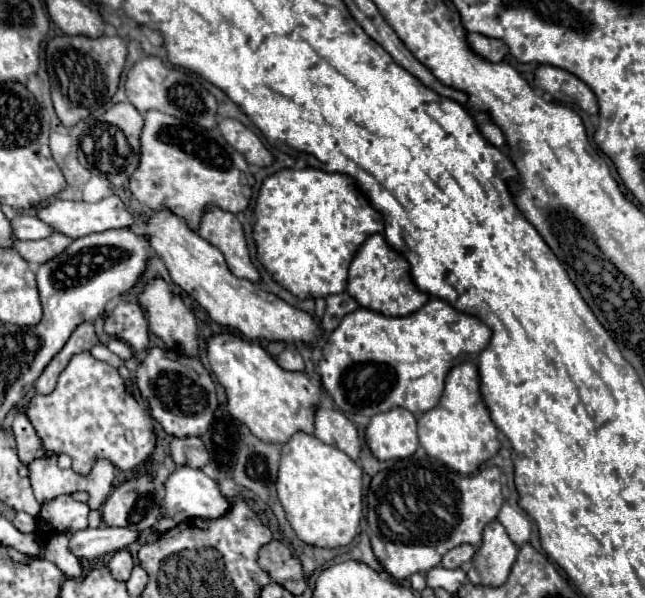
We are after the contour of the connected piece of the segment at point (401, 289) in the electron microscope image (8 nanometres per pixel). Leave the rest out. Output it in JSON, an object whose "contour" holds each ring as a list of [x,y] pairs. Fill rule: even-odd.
{"contour":[[[371,235],[357,251],[357,255],[349,267],[347,293],[361,307],[389,315],[389,317],[409,315],[409,313],[421,309],[429,299],[429,295],[423,293],[413,283],[413,277],[409,271],[409,261],[405,259],[405,255],[401,255],[399,251],[389,247],[389,243],[385,241],[383,235]]]}

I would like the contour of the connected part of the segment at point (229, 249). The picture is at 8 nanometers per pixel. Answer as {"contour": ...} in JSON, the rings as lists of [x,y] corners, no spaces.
{"contour":[[[211,207],[201,219],[199,235],[211,245],[215,245],[225,255],[229,271],[235,277],[243,277],[253,283],[261,279],[259,269],[251,263],[243,225],[233,213]]]}

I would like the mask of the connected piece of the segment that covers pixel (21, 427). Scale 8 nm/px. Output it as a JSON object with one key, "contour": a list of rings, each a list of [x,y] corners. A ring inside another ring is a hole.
{"contour":[[[23,409],[17,413],[15,421],[13,421],[13,427],[11,427],[11,433],[15,437],[15,443],[17,443],[17,455],[21,459],[23,465],[27,465],[29,461],[37,459],[37,457],[43,457],[43,449],[41,449],[41,441],[39,437],[35,435],[35,429],[31,427],[29,419],[23,415]]]}

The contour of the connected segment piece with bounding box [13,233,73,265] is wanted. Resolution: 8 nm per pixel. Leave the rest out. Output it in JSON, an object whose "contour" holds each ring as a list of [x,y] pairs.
{"contour":[[[51,233],[45,239],[37,239],[37,241],[15,241],[13,249],[27,259],[29,263],[47,263],[49,259],[55,259],[57,255],[61,255],[61,251],[65,251],[65,247],[69,247],[73,239],[69,239],[67,235],[61,233]]]}

